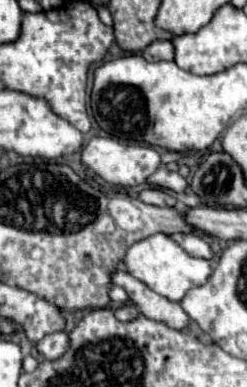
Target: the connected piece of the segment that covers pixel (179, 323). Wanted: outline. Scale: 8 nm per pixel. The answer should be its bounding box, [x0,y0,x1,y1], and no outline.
[113,272,189,332]

